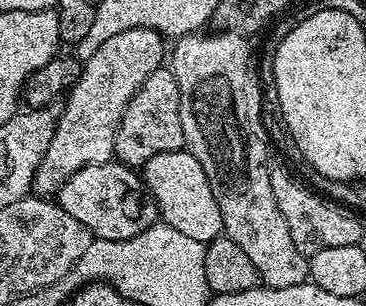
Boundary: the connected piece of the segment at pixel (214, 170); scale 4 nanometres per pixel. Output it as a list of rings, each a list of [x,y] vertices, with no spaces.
[[[199,31],[177,38],[173,42],[174,54],[171,57],[169,54],[168,57],[169,68],[174,70],[176,83],[180,87],[180,123],[186,140],[185,148],[198,160],[200,167],[204,167],[204,175],[208,175],[208,183],[212,187],[212,195],[216,195],[216,203],[220,203],[223,234],[228,239],[232,239],[232,243],[238,244],[248,254],[248,259],[256,266],[259,282],[268,289],[296,287],[297,285],[307,284],[310,276],[310,262],[300,251],[296,251],[296,243],[292,243],[292,235],[288,232],[288,223],[284,223],[284,215],[280,215],[280,207],[276,207],[276,195],[272,195],[272,179],[270,178],[270,170],[272,168],[270,153],[272,154],[272,146],[262,126],[264,110],[262,107],[262,92],[258,86],[256,56],[254,57],[249,43],[246,42],[249,40],[237,31],[214,31],[211,34],[211,37],[209,37],[206,31]]]

